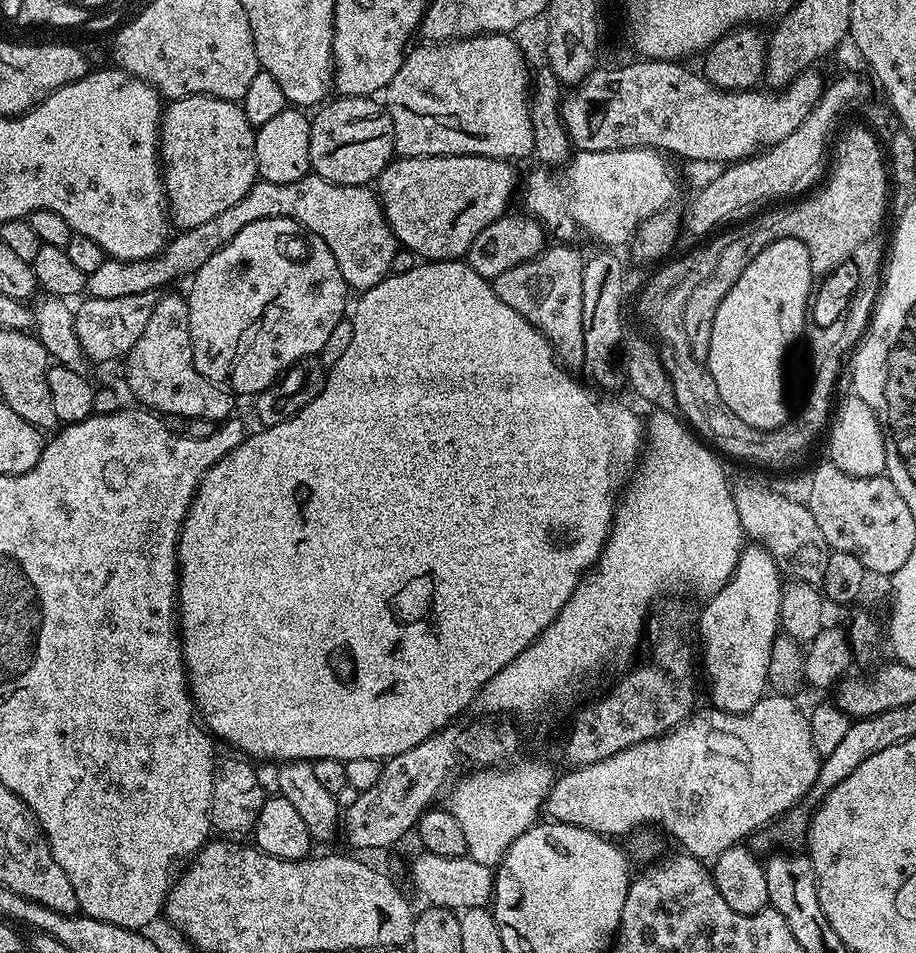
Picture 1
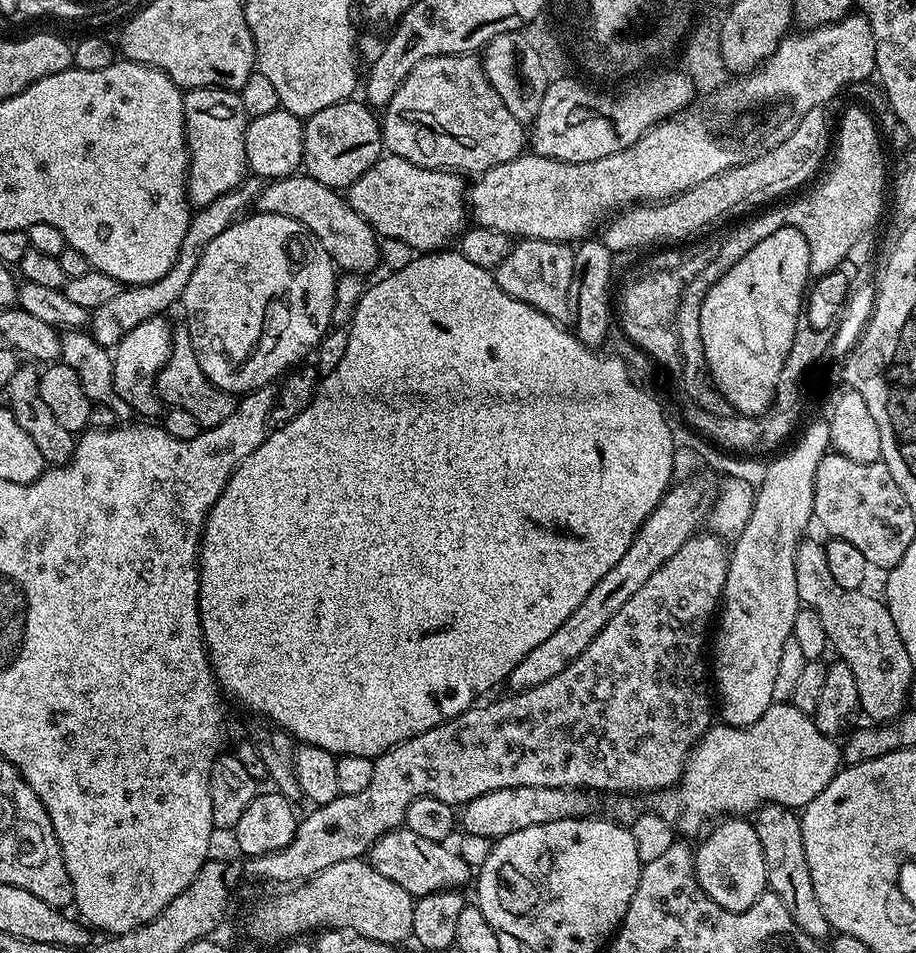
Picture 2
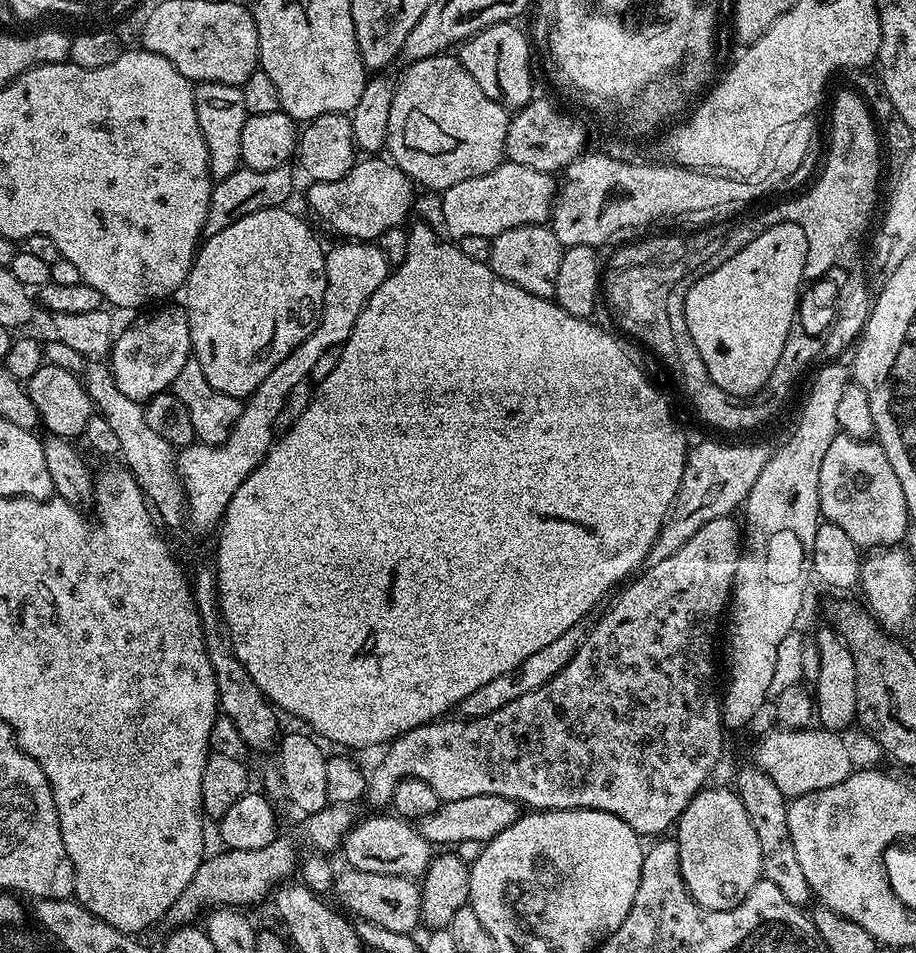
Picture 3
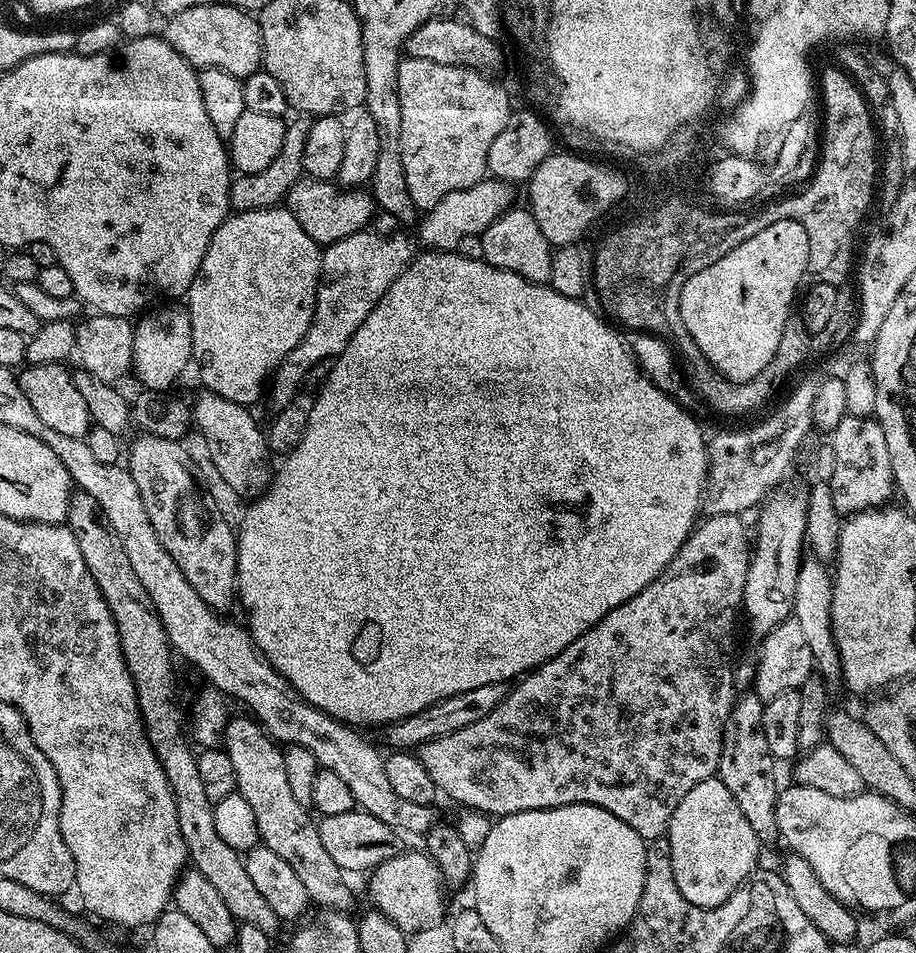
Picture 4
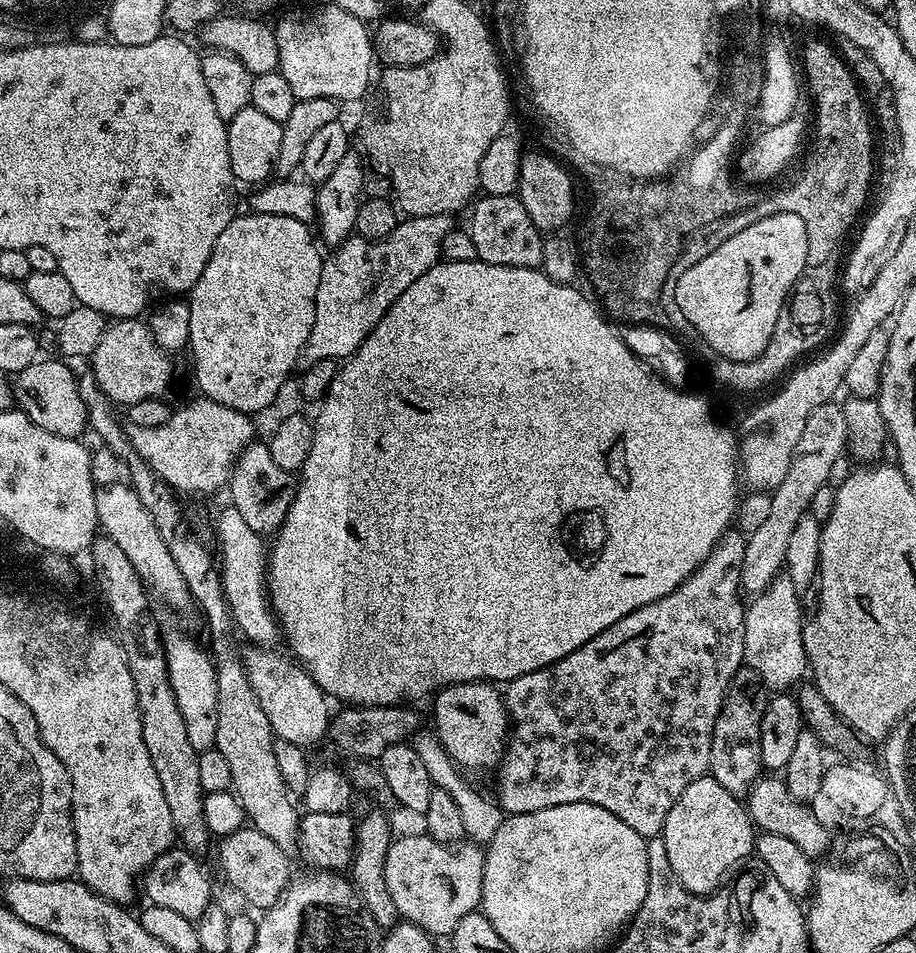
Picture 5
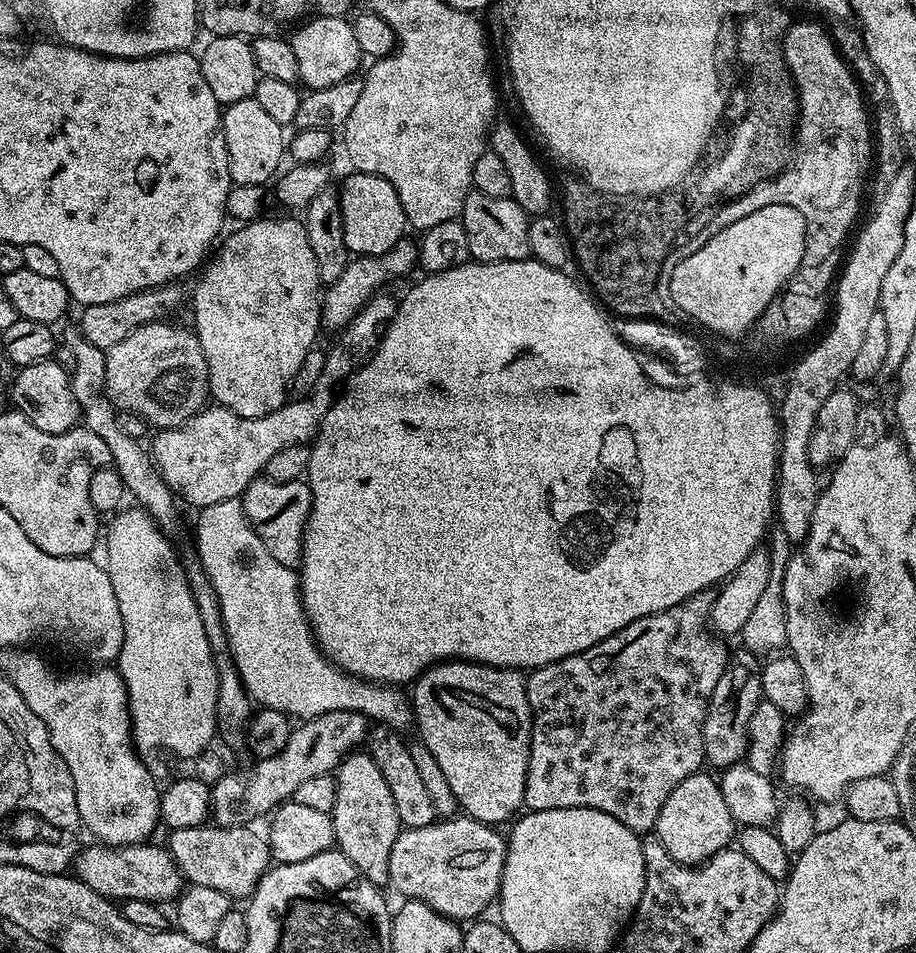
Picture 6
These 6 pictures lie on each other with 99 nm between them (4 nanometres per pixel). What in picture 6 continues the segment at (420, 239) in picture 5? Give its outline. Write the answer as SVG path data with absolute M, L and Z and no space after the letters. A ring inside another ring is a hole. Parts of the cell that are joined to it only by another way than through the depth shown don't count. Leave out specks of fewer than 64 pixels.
M411 239L399 240L386 254L381 256L356 256L349 259L346 270L342 270L342 278L338 282L327 285L322 296L322 307L320 309L320 319L325 329L333 328L339 330L345 328L355 317L356 313L381 291L383 284L388 284L391 280L400 280L413 267L418 264L418 248Z

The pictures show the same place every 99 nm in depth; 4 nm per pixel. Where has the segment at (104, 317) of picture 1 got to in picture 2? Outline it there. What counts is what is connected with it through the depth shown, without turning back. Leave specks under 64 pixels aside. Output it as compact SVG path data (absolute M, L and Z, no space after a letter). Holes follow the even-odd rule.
M246 178L234 190L222 194L214 202L199 209L188 223L186 238L182 238L182 246L174 266L170 266L170 270L165 276L158 278L158 282L125 287L117 296L110 298L110 302L91 309L91 336L102 347L109 350L115 349L116 345L122 342L123 336L129 334L130 330L133 330L139 323L167 313L166 310L171 304L179 305L184 298L186 282L190 282L190 274L194 274L194 270L198 266L198 258L202 258L204 248L210 246L210 242L214 242L214 238L218 238L218 234L222 234L222 230L226 230L230 225L236 223L255 205L256 199L260 197L261 187L259 179Z

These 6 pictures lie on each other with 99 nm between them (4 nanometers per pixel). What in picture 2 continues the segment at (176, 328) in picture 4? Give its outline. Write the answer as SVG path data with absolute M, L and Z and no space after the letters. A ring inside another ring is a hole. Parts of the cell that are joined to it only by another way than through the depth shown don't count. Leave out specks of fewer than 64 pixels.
M163 315L147 319L123 336L122 342L116 345L113 353L114 386L118 396L130 406L135 415L146 420L161 417L164 403L155 391L156 376L164 368L172 352L173 327L169 326Z

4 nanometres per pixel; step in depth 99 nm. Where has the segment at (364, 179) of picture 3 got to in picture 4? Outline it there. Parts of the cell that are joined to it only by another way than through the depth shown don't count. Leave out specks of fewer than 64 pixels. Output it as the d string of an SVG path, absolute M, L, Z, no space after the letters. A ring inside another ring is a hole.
M301 178L290 186L286 197L286 207L294 218L298 218L298 226L310 234L315 244L327 246L342 238L350 238L350 234L365 231L373 223L378 212L378 205L372 198L371 191L359 188L345 188L332 180L313 180Z

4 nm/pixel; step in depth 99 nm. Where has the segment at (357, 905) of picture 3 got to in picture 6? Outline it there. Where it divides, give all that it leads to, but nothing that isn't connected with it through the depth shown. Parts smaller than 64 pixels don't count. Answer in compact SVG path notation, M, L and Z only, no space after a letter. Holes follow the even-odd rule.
M467 814L457 815L455 818L440 818L430 826L421 828L404 828L400 837L394 842L394 850L390 850L389 878L391 887L396 887L401 892L401 897L410 900L421 900L426 906L430 906L438 914L442 914L447 920L457 922L472 922L477 918L483 917L488 907L493 907L494 901L500 894L500 883L502 882L502 870L506 862L508 846L503 835L499 836L497 829L491 824L483 824L480 820L474 820Z

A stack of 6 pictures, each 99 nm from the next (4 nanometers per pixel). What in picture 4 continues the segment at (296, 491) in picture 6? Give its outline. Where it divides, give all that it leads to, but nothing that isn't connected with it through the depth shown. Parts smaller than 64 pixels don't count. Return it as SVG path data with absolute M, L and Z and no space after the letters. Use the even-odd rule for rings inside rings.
M200 390L190 407L195 431L200 431L200 436L208 447L208 456L212 459L217 474L224 479L225 486L233 488L240 496L248 496L247 498L263 496L270 483L270 449L265 429L256 425L255 418L248 413L251 411L243 404L230 402L207 390Z

